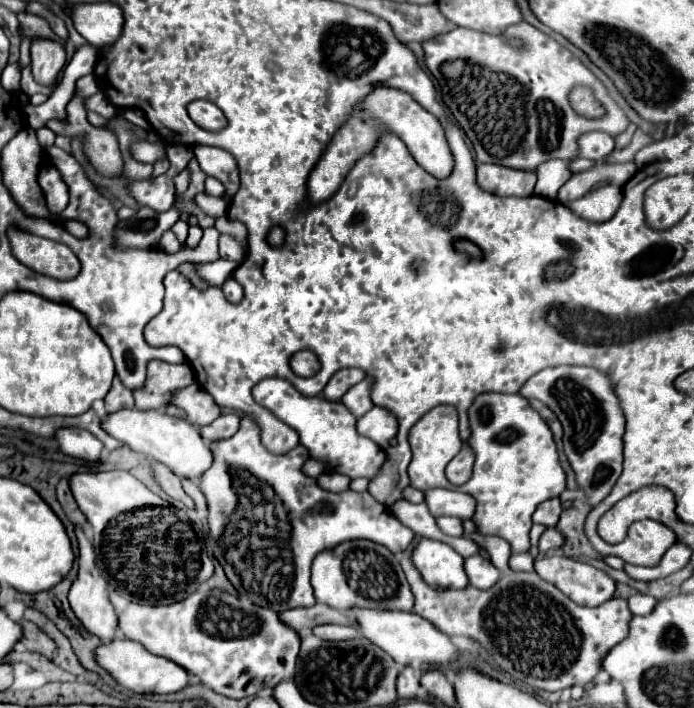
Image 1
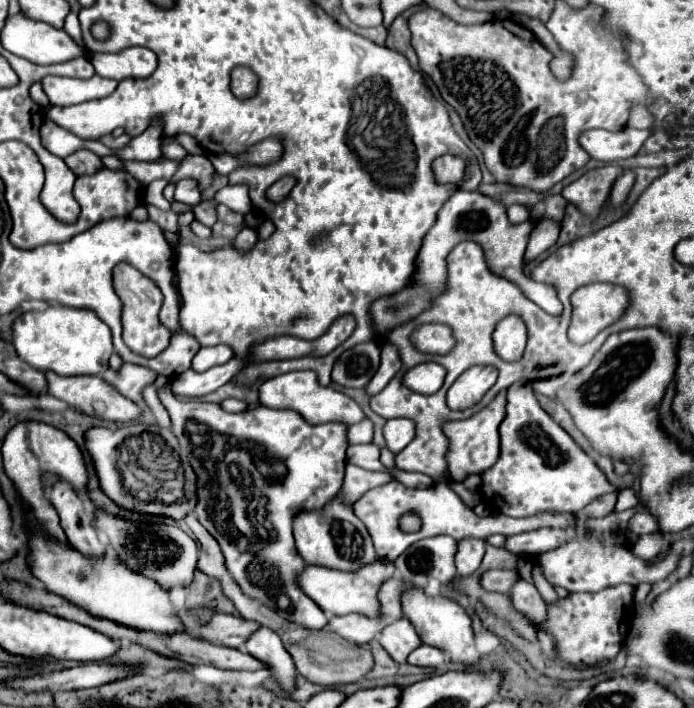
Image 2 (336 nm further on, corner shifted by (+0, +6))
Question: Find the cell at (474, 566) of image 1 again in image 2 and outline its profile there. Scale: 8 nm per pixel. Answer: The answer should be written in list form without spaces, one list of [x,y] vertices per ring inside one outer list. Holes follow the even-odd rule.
[[[461,539],[457,541],[457,553],[455,553],[455,567],[459,577],[469,577],[473,575],[481,559],[485,555],[485,541],[483,539]]]

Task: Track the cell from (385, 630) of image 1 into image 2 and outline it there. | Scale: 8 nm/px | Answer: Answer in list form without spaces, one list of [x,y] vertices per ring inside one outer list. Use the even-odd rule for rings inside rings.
[[[379,561],[373,565],[363,565],[361,569],[353,573],[343,573],[343,571],[321,567],[321,565],[305,565],[305,569],[297,577],[297,587],[309,599],[313,599],[329,617],[347,615],[353,611],[367,617],[381,617],[379,603],[377,603],[377,589],[381,581],[393,575],[393,571],[395,571],[393,563],[379,563]]]

